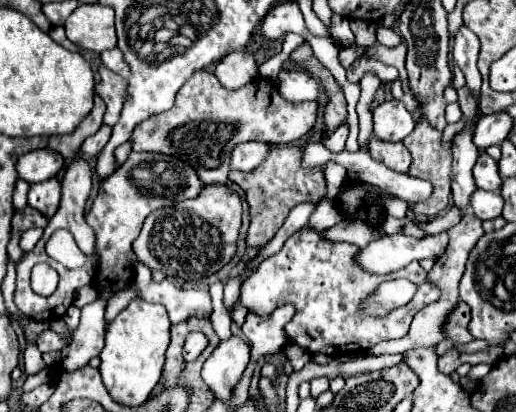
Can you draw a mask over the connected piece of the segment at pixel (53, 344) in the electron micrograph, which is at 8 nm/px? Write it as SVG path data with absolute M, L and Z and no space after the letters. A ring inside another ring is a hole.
M50 329L42 331L42 333L36 337L36 345L38 345L38 349L40 349L42 353L46 353L46 351L60 351L60 349L66 347L66 343L64 343L54 331L50 331Z

